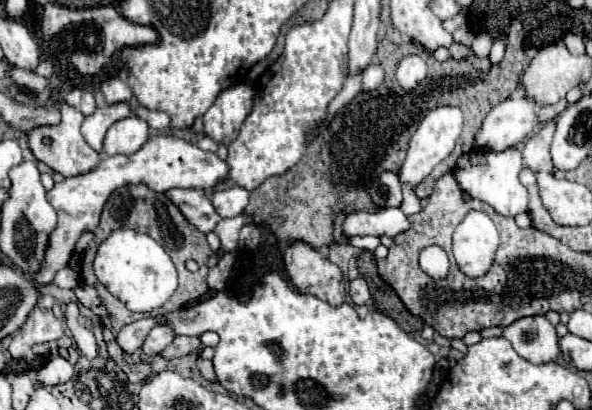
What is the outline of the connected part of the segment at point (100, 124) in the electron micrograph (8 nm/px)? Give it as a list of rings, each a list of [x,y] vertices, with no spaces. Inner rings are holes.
[[[116,103],[116,105],[108,105],[108,107],[98,109],[94,115],[84,117],[84,123],[82,123],[82,129],[80,129],[84,141],[92,149],[102,151],[102,141],[104,141],[108,127],[114,121],[120,121],[120,119],[130,117],[130,115],[132,115],[132,111],[130,111],[128,103]]]

